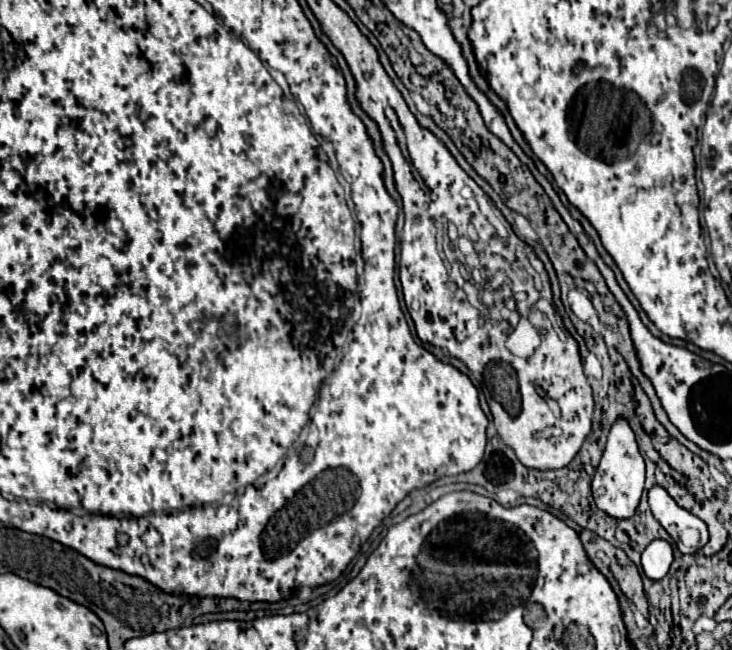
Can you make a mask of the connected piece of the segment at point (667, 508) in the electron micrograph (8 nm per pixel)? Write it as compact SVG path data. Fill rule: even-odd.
M653 485L647 493L647 499L653 517L673 537L681 553L695 553L709 541L707 525L693 513L679 507L661 485Z

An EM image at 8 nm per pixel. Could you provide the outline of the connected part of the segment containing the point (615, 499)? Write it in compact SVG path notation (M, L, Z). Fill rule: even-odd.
M619 417L609 431L607 447L603 451L599 469L593 479L593 497L597 507L605 511L609 517L629 519L639 505L639 499L643 493L643 481L645 481L645 463L635 441L635 433L629 427L629 421Z

